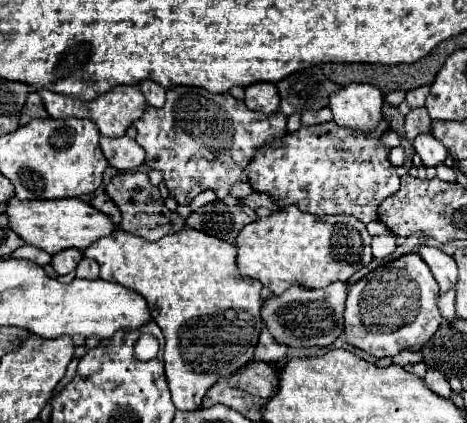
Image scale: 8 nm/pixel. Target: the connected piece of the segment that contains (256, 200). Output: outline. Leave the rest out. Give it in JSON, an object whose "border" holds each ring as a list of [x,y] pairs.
{"border":[[[258,192],[258,194],[252,194],[252,196],[248,196],[248,198],[242,198],[242,204],[246,204],[246,206],[250,206],[250,208],[258,208],[258,206],[266,206],[266,208],[270,208],[272,212],[274,210],[278,210],[278,204],[268,196],[268,194],[262,194],[262,192]]]}

